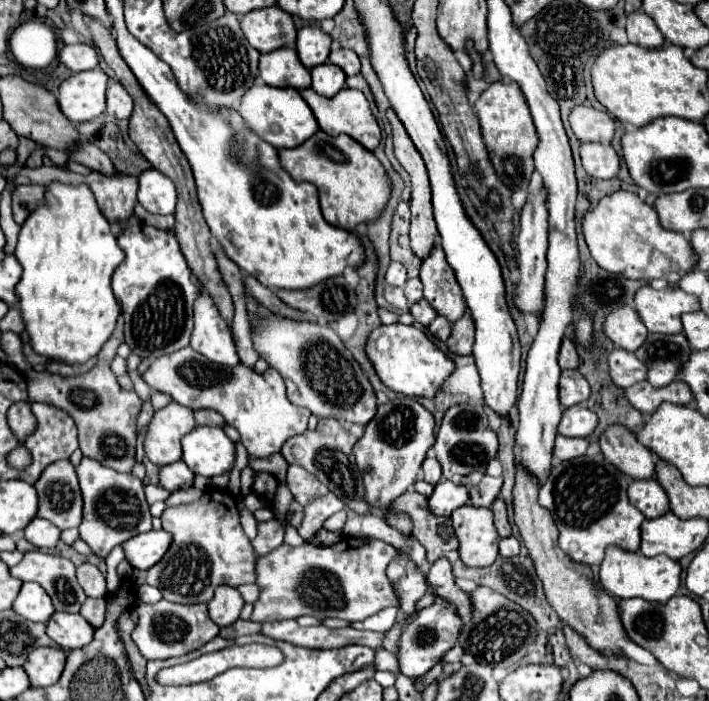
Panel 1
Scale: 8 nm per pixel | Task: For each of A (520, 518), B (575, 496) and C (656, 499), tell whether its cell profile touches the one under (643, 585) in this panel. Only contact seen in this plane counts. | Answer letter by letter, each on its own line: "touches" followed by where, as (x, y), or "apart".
A: touches (606, 592)
B: touches (619, 548)
C: apart

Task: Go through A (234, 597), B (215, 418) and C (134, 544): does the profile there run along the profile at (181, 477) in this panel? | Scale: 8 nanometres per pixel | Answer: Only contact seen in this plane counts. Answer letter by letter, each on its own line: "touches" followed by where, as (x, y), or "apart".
A: apart
B: apart
C: apart

